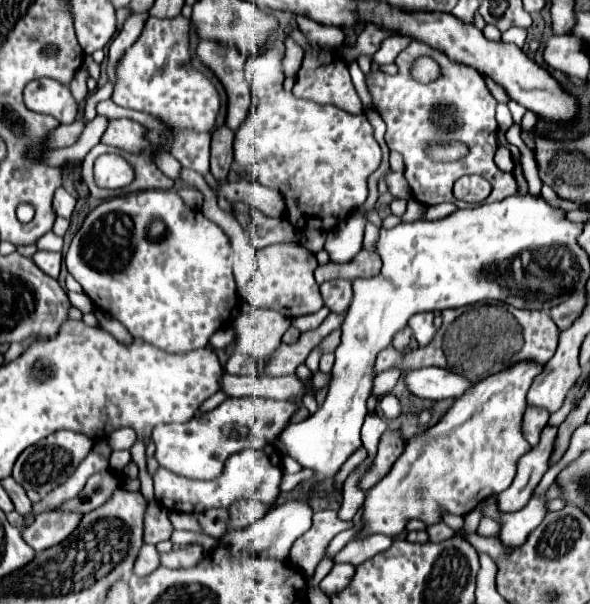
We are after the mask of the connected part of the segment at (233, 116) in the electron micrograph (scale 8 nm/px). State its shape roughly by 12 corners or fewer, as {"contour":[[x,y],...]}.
{"contour":[[200,41],[198,57],[228,93],[226,127],[236,131],[254,105],[248,57]]}

